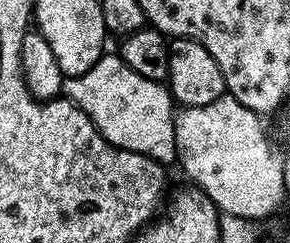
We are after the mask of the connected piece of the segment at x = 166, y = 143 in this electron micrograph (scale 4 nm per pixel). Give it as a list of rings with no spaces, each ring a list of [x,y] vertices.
[[[105,53],[101,55],[96,64],[90,69],[86,69],[86,73],[65,78],[63,94],[71,103],[78,105],[78,109],[82,109],[82,113],[86,113],[90,117],[90,121],[100,130],[102,138],[112,146],[121,147],[127,151],[142,151],[161,165],[177,162],[176,142],[174,141],[176,117],[171,91],[164,83],[155,83],[134,73],[134,69],[130,69],[130,65],[126,65],[120,60],[119,54]]]

